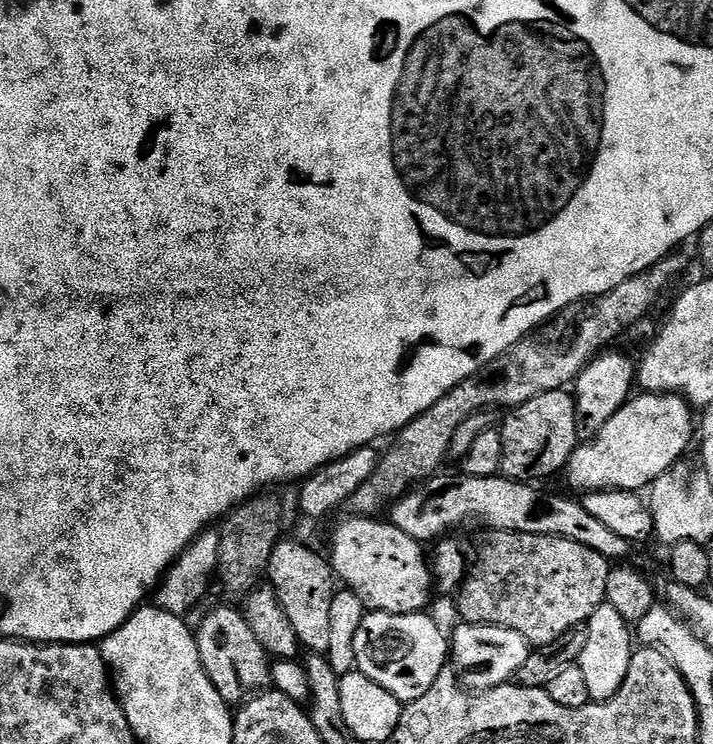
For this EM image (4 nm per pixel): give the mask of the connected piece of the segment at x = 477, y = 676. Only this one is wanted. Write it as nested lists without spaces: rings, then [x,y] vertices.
[[[457,623],[456,633],[450,636],[450,660],[454,665],[458,679],[465,688],[474,692],[484,692],[488,688],[497,688],[500,684],[507,684],[515,677],[516,672],[526,662],[530,646],[518,630],[510,630],[493,624]]]

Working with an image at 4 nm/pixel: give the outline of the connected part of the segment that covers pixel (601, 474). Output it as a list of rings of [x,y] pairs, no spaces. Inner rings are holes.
[[[644,392],[633,395],[602,426],[602,430],[587,442],[581,443],[574,450],[566,469],[568,484],[572,488],[577,488],[580,494],[585,492],[602,492],[605,488],[617,488],[627,492],[640,492],[651,486],[660,475],[666,475],[673,471],[675,464],[679,462],[680,455],[688,448],[688,443],[694,440],[694,420],[692,424],[692,412],[687,400],[679,394],[669,394],[667,392]]]

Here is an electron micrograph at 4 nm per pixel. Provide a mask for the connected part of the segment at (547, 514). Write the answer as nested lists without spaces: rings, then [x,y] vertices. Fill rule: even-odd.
[[[437,474],[431,480],[424,481],[405,496],[399,497],[390,508],[390,523],[398,526],[402,534],[410,534],[410,538],[425,546],[445,539],[463,524],[485,524],[488,528],[496,528],[492,530],[497,533],[521,532],[582,542],[582,546],[590,546],[609,562],[623,561],[620,559],[630,548],[630,542],[626,538],[614,534],[614,530],[609,530],[598,518],[593,518],[579,499],[547,496],[531,483],[507,480],[499,474],[486,478],[463,474],[444,475]]]

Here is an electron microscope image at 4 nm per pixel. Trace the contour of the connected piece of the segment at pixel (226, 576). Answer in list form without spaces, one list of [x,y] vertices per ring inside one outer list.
[[[261,491],[237,504],[227,516],[223,517],[219,525],[218,584],[220,580],[225,594],[233,596],[236,602],[243,601],[265,579],[270,554],[274,554],[276,545],[282,539],[280,531],[284,528],[286,505],[277,493],[275,496],[272,492],[275,491]]]

